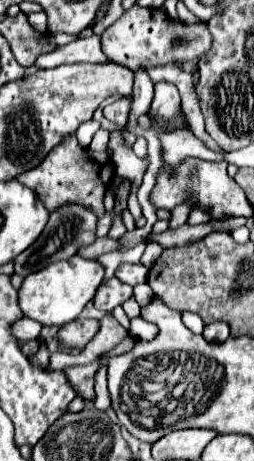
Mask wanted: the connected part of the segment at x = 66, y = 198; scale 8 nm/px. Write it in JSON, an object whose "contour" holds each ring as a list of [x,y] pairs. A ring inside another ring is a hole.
{"contour":[[[75,132],[67,134],[65,140],[59,146],[55,146],[37,168],[17,176],[17,180],[21,184],[31,188],[41,198],[41,202],[45,204],[45,208],[49,212],[53,212],[61,206],[67,206],[67,204],[79,204],[83,208],[93,210],[93,214],[97,214],[97,218],[101,218],[105,214],[103,196],[105,196],[105,190],[109,188],[111,178],[113,178],[113,162],[109,158],[103,158],[99,164],[95,160],[93,152],[89,152],[87,148],[83,148],[77,142]]]}

